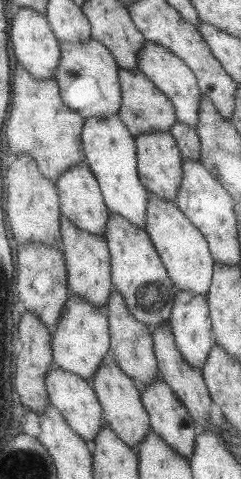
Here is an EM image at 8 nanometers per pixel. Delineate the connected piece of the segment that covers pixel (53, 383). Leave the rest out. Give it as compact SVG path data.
M53 366L45 373L44 385L49 404L60 411L76 435L90 444L91 439L94 439L98 430L104 425L103 411L90 382L74 375L71 371Z

